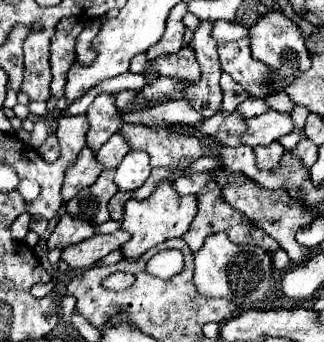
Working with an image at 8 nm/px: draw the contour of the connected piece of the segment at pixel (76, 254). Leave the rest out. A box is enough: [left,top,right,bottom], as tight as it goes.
[62,229,132,269]

